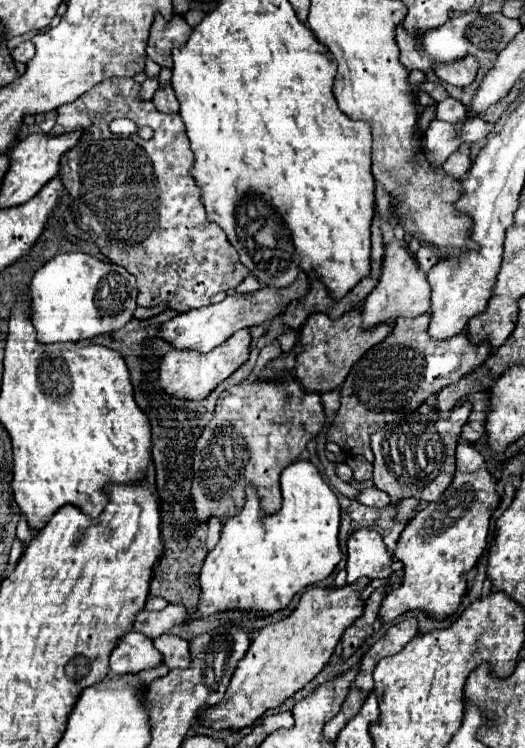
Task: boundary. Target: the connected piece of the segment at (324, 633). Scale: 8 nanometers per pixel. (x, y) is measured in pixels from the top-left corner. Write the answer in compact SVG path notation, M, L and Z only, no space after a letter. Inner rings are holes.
M360 578L356 584L346 584L342 588L308 588L288 618L264 626L252 638L246 658L238 662L236 672L230 678L224 700L204 710L202 718L218 722L224 730L242 730L252 726L264 712L278 708L300 692L328 664L344 630L360 618L364 608L360 592L368 584L368 578Z

